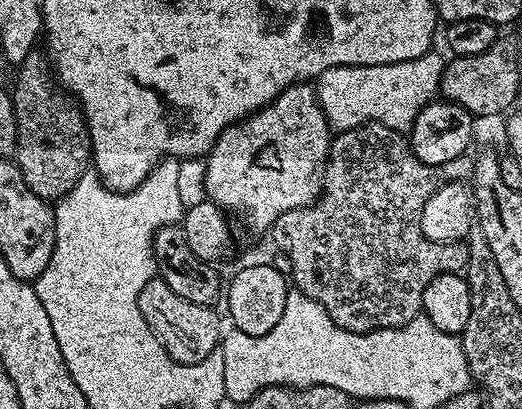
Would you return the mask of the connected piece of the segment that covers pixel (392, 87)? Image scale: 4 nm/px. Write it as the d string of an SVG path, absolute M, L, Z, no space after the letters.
M437 52L419 56L415 60L403 60L395 63L371 64L370 66L332 66L316 79L317 102L334 131L355 130L368 123L377 122L392 130L412 131L419 112L428 102L434 101L440 89L441 73L445 71L446 59L441 59Z

